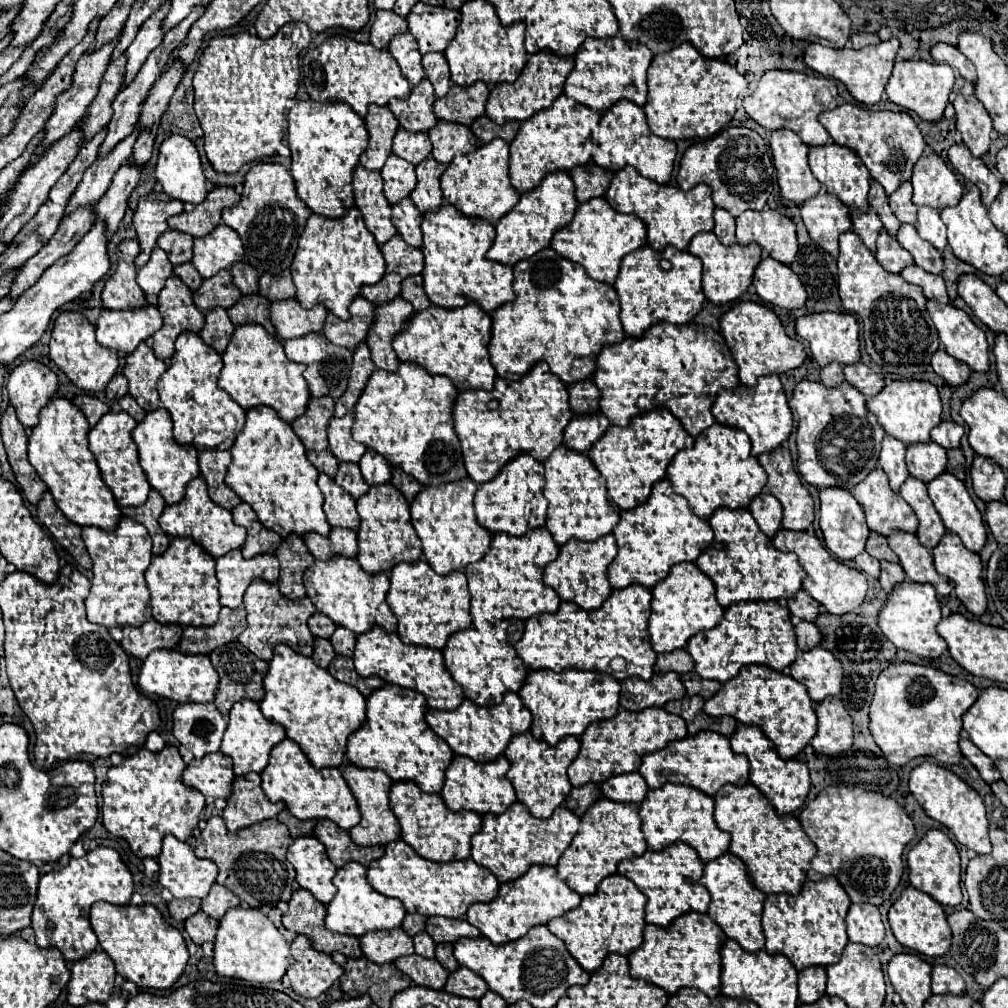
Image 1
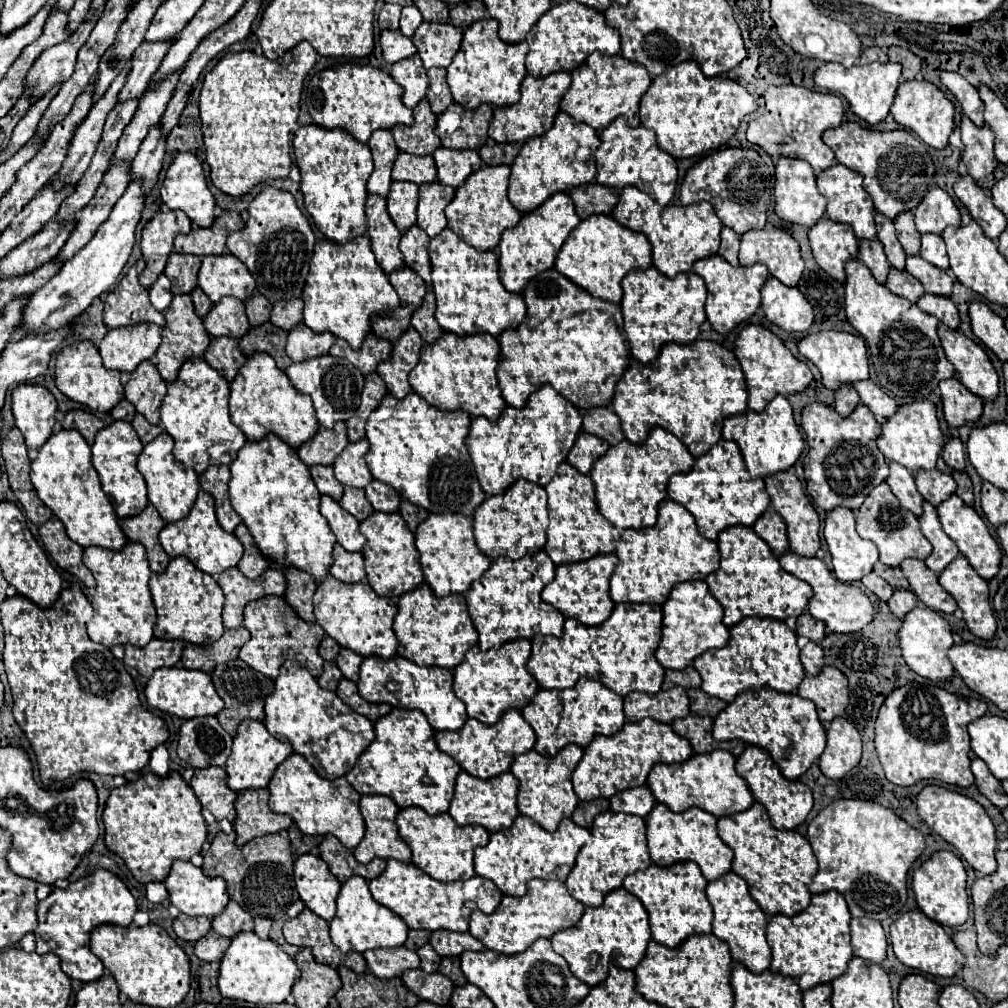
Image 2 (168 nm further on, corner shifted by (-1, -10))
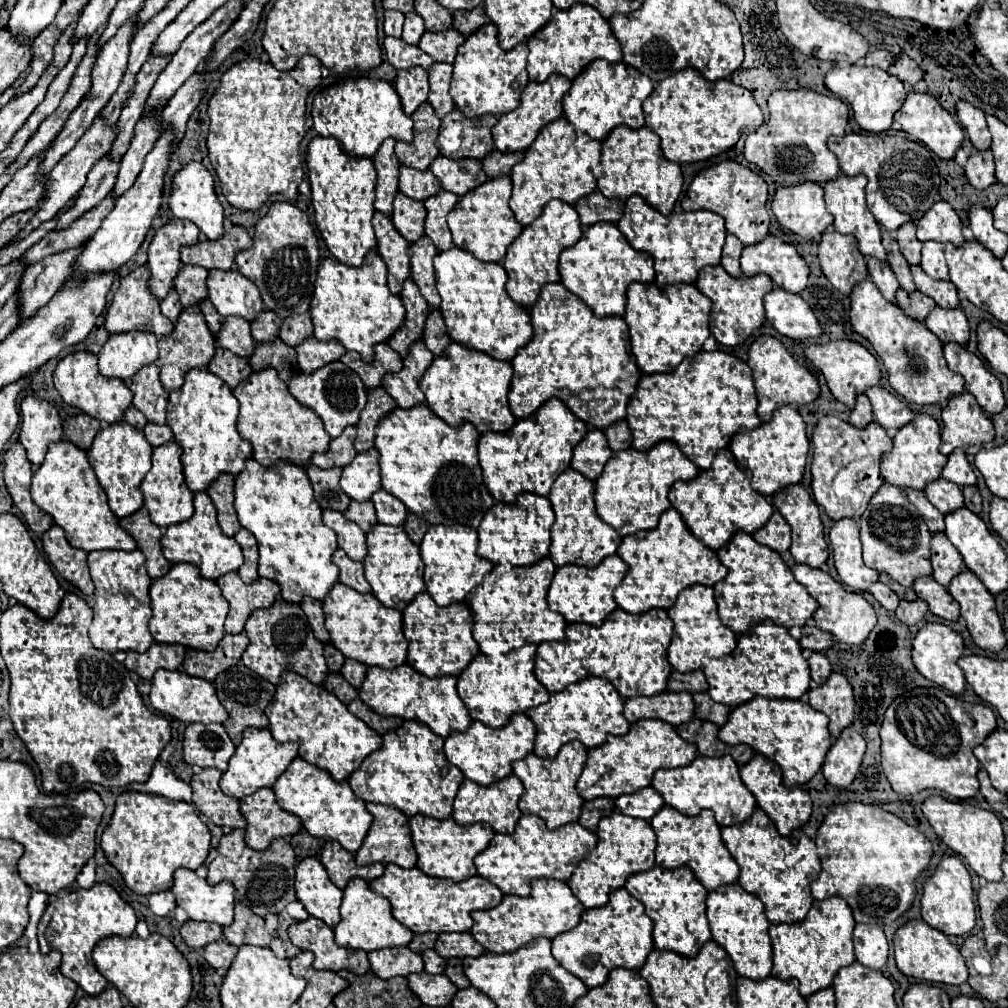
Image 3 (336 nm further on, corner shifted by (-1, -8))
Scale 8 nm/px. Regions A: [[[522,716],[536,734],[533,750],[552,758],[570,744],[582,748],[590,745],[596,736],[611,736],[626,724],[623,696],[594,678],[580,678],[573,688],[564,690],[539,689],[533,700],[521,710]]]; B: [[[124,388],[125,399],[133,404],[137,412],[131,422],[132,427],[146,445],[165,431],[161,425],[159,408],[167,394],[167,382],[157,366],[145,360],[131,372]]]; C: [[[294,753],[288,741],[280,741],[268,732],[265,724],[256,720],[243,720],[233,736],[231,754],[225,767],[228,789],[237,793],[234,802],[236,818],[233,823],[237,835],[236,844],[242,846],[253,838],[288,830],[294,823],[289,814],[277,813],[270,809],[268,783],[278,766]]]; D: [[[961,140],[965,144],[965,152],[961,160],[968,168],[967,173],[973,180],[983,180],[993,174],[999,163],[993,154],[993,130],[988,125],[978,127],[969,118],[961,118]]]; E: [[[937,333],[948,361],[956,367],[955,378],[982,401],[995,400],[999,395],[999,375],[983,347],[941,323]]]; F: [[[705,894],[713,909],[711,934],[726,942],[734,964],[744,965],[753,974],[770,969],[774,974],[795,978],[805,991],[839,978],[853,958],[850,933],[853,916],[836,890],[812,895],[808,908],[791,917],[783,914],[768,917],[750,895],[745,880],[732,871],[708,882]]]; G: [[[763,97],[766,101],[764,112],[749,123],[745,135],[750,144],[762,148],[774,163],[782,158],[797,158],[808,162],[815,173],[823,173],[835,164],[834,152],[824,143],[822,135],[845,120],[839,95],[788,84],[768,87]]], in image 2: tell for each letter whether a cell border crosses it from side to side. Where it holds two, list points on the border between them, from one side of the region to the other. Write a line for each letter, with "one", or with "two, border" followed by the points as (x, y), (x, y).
A: one
B: two, border (137, 414), (141, 413), (151, 423), (160, 425)
C: two, border (267, 787), (244, 789), (237, 793)
D: one
E: one
F: two, border (769, 917), (765, 928), (765, 937), (770, 948), (771, 959), (769, 968)
G: one

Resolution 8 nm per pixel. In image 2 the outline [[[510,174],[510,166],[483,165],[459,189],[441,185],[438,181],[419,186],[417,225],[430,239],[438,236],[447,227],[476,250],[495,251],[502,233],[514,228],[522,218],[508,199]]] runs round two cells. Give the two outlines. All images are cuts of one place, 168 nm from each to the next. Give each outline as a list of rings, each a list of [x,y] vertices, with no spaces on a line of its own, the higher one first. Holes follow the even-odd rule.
[[[486,166],[477,170],[467,178],[463,186],[456,189],[454,199],[444,210],[447,228],[459,234],[468,245],[480,251],[495,251],[499,246],[502,233],[514,228],[520,222],[522,215],[510,203],[507,195],[511,167]]]
[[[439,184],[419,186],[419,202],[417,206],[417,225],[429,238],[438,236],[447,227],[444,210],[456,195],[456,189]]]

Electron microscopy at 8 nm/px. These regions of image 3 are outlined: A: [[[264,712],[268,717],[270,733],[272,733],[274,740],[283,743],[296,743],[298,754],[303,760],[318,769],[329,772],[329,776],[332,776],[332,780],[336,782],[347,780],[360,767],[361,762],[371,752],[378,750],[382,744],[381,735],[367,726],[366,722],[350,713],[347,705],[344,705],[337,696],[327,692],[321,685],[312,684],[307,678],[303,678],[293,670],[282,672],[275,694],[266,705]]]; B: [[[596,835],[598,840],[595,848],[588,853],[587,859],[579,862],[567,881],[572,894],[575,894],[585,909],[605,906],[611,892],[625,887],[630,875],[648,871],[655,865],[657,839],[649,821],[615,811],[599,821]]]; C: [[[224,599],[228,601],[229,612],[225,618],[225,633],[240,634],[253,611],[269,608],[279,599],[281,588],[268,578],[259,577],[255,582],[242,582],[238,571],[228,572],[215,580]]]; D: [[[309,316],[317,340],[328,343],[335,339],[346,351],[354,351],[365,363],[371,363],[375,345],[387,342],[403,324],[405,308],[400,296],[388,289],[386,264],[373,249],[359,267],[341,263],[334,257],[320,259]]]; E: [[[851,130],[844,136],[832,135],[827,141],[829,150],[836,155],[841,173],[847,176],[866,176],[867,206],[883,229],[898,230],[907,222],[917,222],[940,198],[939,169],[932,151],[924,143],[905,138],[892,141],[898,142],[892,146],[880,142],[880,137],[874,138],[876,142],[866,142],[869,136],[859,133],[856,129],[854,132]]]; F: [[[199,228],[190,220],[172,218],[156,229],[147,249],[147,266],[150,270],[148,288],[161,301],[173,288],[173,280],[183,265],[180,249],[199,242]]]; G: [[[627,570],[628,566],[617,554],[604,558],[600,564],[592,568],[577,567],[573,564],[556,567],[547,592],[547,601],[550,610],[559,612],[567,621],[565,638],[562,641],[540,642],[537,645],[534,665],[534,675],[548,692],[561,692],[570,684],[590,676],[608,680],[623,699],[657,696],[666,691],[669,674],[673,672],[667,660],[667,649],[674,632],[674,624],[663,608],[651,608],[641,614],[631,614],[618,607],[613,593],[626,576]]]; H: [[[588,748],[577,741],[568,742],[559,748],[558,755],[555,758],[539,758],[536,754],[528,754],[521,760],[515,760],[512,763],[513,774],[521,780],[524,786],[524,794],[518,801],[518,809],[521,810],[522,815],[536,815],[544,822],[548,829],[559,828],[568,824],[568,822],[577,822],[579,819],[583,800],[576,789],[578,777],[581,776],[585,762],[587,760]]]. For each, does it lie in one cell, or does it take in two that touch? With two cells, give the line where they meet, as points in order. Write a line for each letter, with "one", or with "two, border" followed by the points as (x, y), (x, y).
A: one
B: one
C: one
D: one
E: one
F: one
G: two, border (618, 608), (598, 625), (584, 622), (567, 623)
H: one

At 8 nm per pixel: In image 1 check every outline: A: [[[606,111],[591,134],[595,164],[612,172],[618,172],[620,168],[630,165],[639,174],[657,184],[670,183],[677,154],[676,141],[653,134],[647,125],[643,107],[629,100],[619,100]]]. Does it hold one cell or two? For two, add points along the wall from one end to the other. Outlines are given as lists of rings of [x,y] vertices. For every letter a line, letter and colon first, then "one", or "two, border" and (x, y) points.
A: one

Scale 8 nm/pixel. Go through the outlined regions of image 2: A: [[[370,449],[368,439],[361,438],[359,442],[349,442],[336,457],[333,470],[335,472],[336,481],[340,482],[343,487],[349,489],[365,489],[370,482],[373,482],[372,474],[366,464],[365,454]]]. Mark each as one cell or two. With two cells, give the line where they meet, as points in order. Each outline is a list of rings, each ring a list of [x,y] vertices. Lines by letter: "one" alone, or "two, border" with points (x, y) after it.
A: one

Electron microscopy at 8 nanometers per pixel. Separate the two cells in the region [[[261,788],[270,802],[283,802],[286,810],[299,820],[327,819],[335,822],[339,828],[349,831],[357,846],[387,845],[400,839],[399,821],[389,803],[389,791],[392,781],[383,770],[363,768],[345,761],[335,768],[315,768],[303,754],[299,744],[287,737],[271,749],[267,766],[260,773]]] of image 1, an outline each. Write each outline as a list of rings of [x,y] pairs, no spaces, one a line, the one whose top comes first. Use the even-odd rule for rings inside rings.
[[[287,737],[271,749],[267,766],[260,773],[261,788],[270,802],[283,802],[299,820],[327,819],[349,830],[359,824],[357,799],[341,775],[340,767],[315,768],[299,744]]]
[[[345,761],[344,765],[340,766],[340,770],[345,783],[347,783],[351,793],[357,799],[361,815],[359,824],[348,830],[353,842],[357,846],[376,846],[387,845],[393,840],[400,839],[399,821],[391,811],[389,803],[389,791],[392,781],[387,773],[383,772],[383,770],[355,766],[355,764],[348,761]]]

